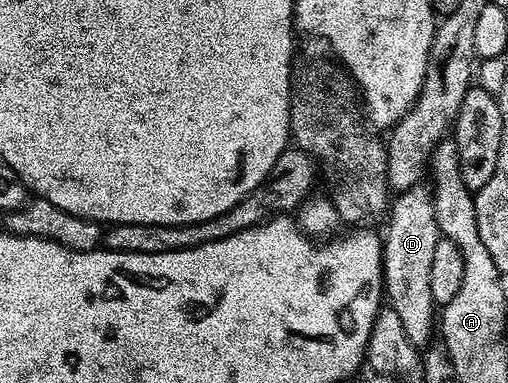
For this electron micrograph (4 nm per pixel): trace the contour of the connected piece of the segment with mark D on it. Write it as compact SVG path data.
M424 182L416 183L400 192L388 205L389 224L383 230L381 248L381 272L383 274L383 295L387 306L395 309L403 330L411 345L419 349L435 339L435 304L431 297L431 264L435 245L443 238L435 221L433 192Z

